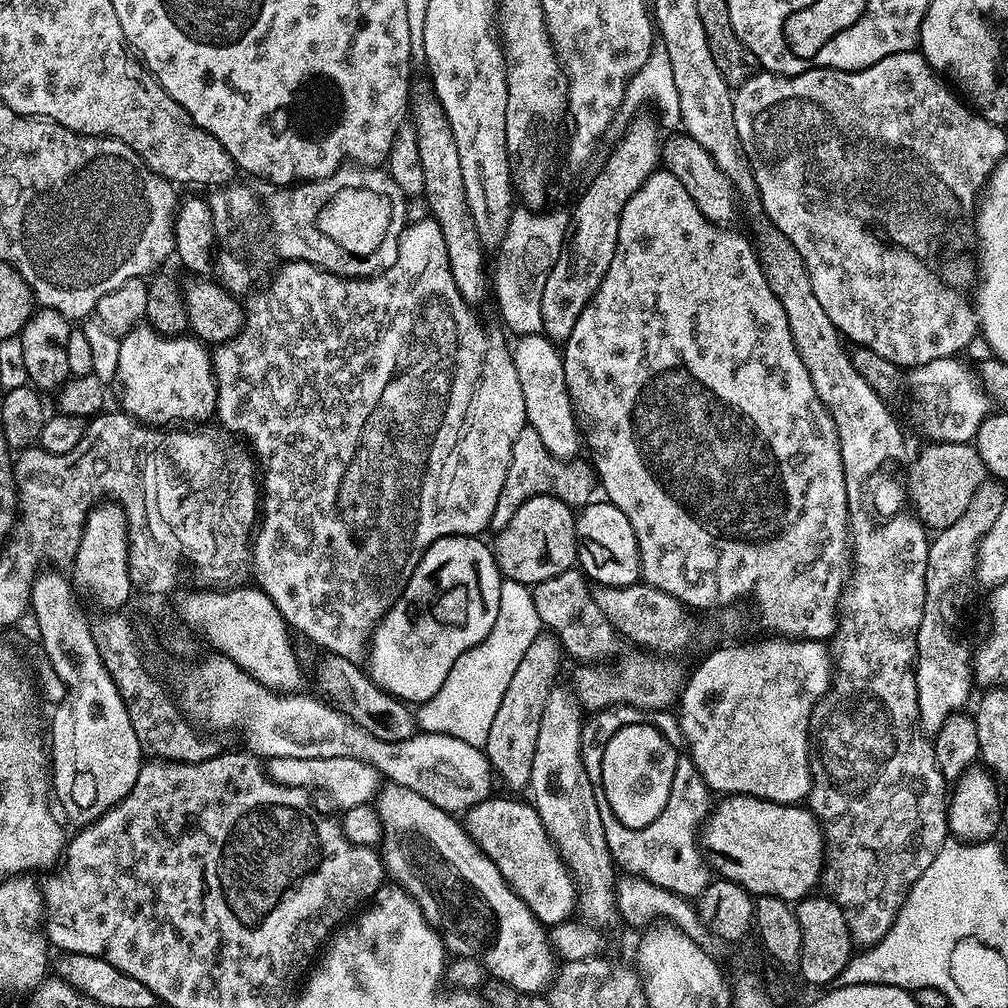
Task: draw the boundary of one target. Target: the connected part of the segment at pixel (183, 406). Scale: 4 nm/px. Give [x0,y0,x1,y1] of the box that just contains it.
[114,322,216,426]

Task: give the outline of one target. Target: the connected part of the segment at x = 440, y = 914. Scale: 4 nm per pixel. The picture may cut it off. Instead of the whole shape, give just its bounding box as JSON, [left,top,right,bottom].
[374,783,558,994]

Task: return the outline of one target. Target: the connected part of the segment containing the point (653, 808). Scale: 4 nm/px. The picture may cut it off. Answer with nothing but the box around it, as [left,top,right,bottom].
[593,718,685,834]

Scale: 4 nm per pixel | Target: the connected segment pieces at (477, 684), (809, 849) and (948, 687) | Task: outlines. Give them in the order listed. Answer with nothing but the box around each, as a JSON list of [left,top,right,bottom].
[[414,579,542,750],[702,796,826,902],[916,492,1005,734]]

